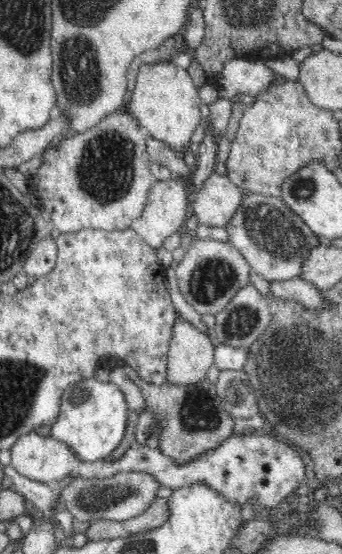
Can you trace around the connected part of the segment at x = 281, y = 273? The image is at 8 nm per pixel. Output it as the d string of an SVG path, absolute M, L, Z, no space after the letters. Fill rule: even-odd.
M244 190L241 206L224 228L228 242L243 255L251 269L269 282L300 277L303 258L309 256L310 249L320 245L319 236L285 206L280 196L270 197L249 190Z

